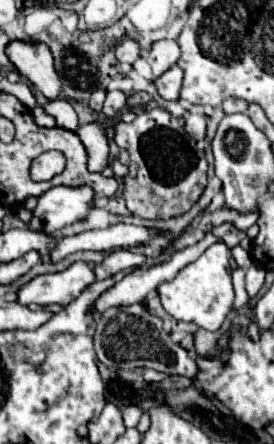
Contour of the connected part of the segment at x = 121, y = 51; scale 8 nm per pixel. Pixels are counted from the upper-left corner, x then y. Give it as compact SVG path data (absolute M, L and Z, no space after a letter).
M127 39L127 41L123 41L121 45L117 45L115 55L117 55L117 59L119 59L121 63L135 63L135 61L141 57L141 47L139 47L135 41Z

